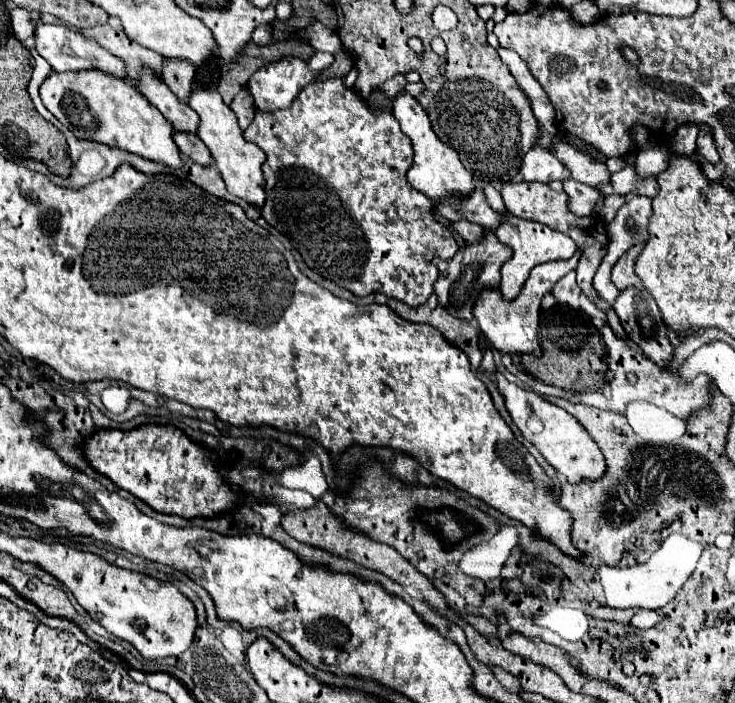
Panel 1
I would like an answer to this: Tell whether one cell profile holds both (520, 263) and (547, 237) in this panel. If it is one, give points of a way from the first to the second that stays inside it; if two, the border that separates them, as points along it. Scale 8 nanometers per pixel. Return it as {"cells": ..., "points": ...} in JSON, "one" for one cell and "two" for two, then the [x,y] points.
{"cells":"one","points":[[527,261],[531,254]]}

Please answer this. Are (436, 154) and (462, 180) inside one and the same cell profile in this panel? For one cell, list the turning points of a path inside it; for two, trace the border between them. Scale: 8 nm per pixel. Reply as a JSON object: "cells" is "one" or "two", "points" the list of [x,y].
{"cells":"one","points":[[453,185]]}

